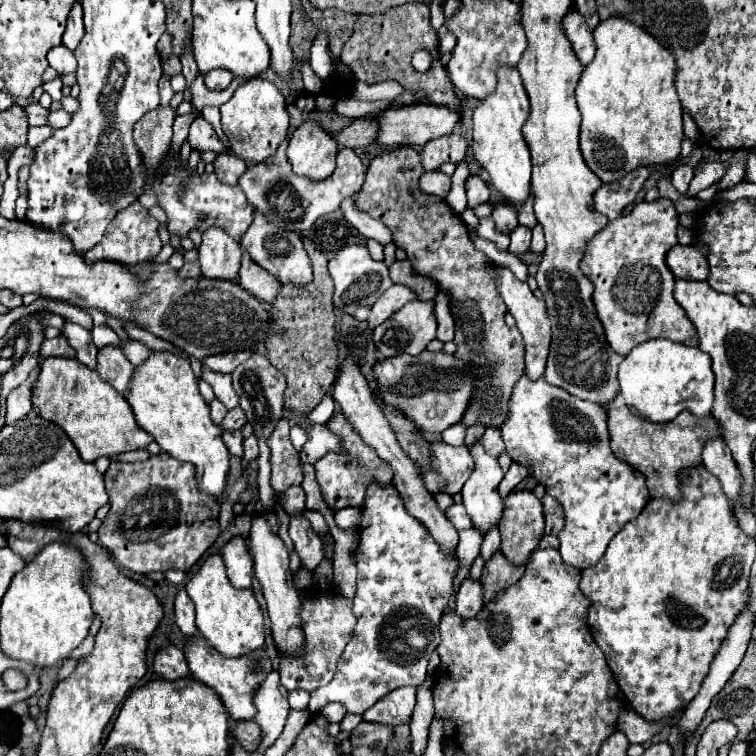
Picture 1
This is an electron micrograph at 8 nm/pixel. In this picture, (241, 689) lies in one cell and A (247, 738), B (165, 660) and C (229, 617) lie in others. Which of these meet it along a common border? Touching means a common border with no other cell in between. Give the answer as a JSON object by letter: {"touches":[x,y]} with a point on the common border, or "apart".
{"A":{"touches":[242,719]},"B":{"touches":[185,660]},"C":{"touches":[223,654]}}

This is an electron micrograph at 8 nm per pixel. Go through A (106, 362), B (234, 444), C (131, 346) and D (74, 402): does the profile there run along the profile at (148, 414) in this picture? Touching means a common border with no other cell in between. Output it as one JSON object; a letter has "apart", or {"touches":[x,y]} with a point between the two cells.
{"A":{"touches":[129,380]},"B":{"touches":[225,444]},"C":{"touches":[144,359]},"D":{"touches":[135,419]}}

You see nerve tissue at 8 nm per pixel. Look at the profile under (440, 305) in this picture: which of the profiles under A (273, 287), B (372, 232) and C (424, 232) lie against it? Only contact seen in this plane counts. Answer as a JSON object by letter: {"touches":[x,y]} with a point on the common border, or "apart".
{"A":"apart","B":"apart","C":{"touches":[451,311]}}

